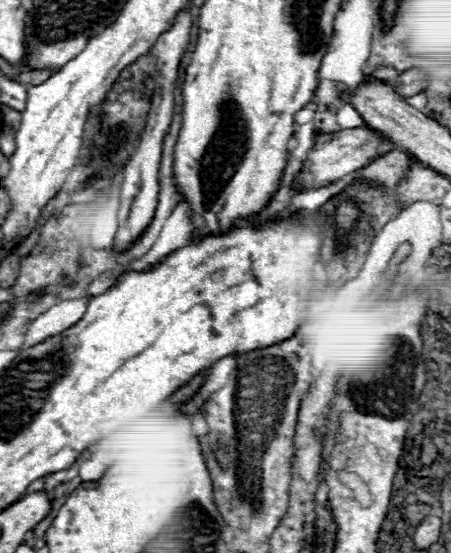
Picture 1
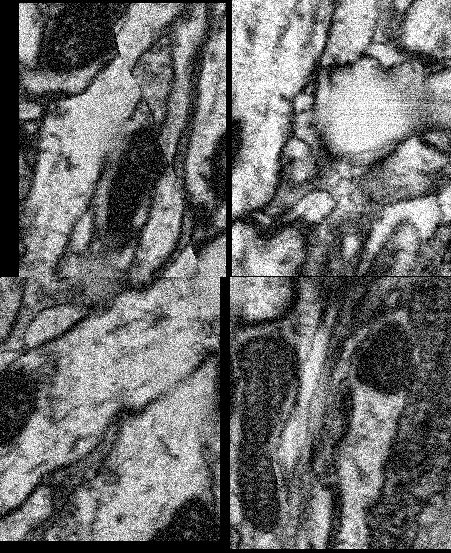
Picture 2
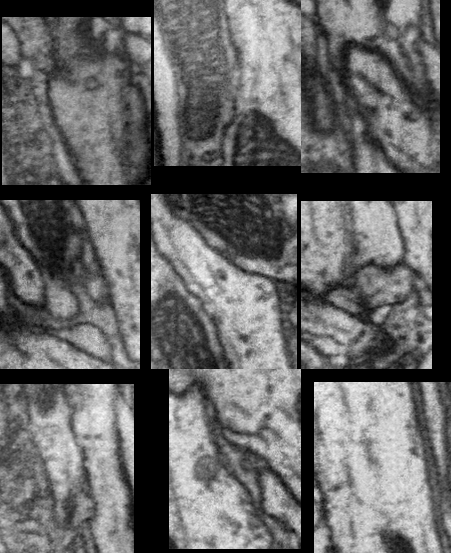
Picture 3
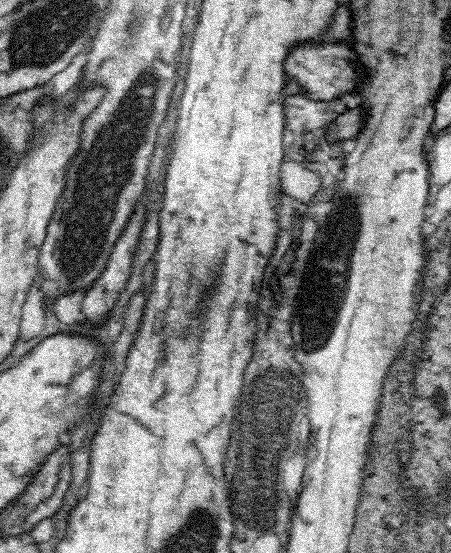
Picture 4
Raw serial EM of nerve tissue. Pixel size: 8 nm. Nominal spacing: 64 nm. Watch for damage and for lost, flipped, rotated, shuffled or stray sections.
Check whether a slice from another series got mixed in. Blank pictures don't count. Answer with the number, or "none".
none

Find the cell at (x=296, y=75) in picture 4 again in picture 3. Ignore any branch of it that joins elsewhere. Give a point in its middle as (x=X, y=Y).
(x=374, y=288)

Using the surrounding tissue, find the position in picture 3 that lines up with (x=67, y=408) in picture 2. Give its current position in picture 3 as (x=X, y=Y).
(x=250, y=403)

